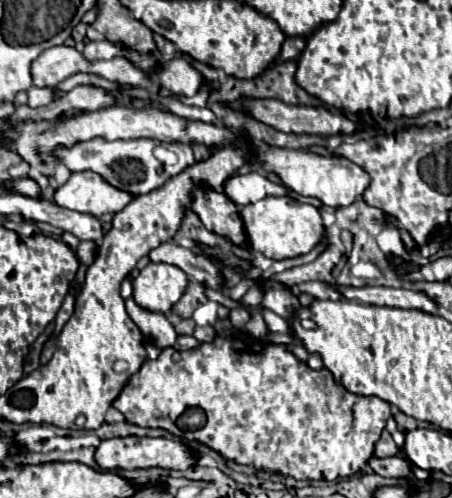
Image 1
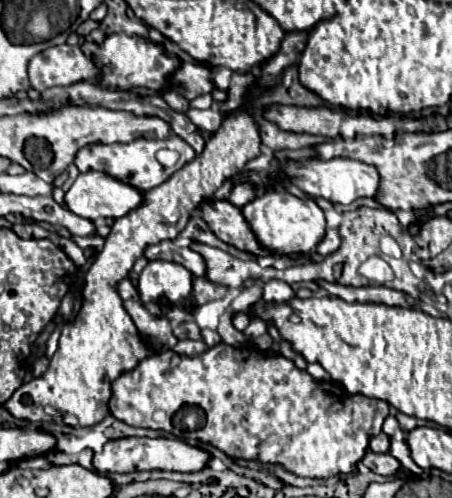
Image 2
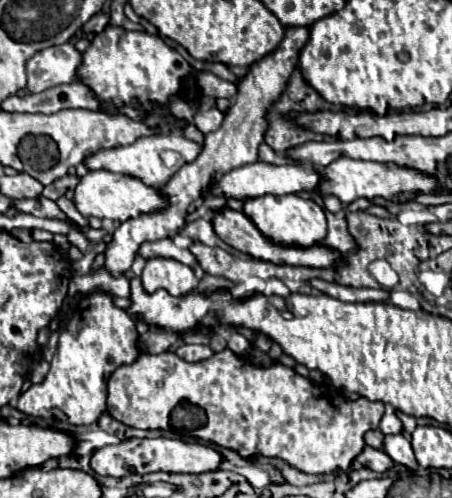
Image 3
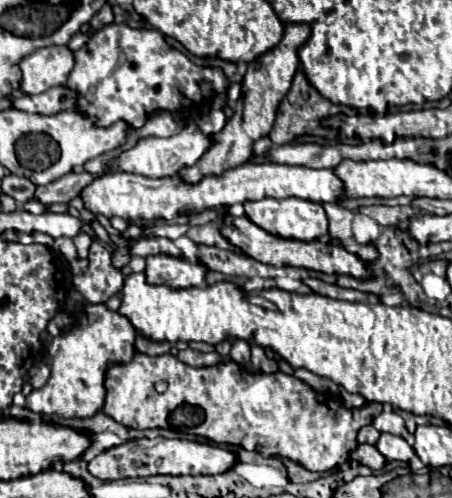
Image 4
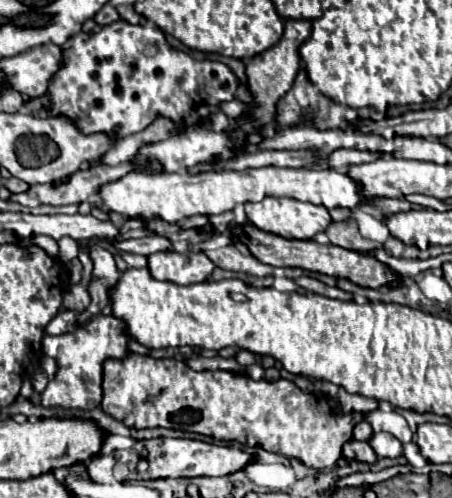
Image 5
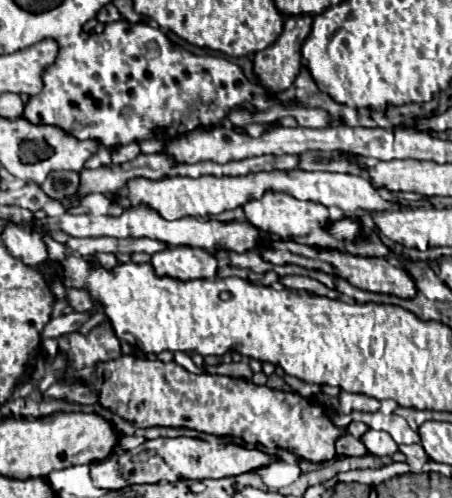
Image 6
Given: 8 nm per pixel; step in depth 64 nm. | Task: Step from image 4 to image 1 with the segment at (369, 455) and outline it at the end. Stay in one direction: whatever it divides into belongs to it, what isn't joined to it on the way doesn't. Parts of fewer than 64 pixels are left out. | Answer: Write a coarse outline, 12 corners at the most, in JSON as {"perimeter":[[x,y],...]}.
{"perimeter":[[372,456],[368,466],[384,478],[408,478],[404,456]]}

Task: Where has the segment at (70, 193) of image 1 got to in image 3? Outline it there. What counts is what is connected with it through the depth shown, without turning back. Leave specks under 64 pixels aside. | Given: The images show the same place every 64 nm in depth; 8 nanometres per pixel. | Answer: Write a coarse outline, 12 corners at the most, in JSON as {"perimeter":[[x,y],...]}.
{"perimeter":[[114,172],[74,188],[84,218],[128,220],[166,208],[158,188]]}

